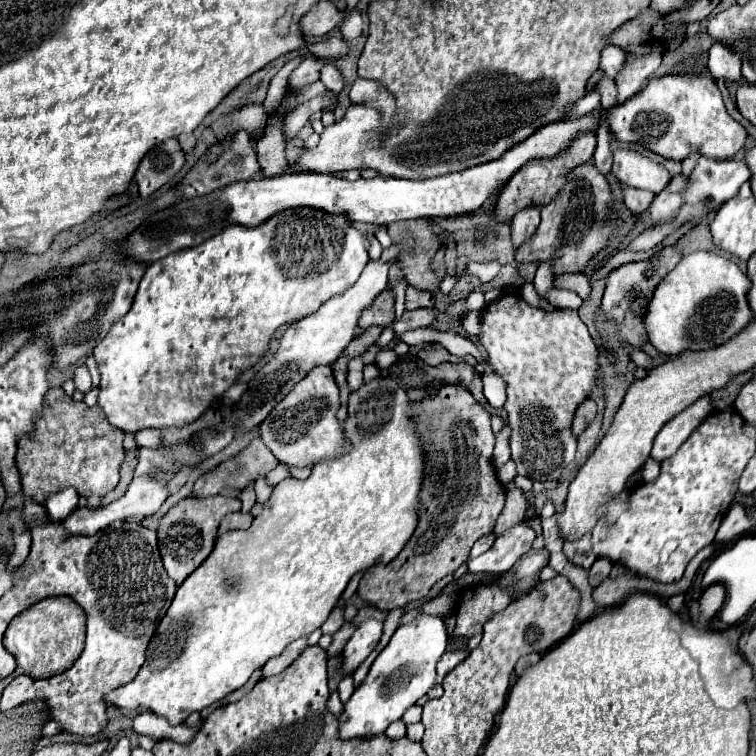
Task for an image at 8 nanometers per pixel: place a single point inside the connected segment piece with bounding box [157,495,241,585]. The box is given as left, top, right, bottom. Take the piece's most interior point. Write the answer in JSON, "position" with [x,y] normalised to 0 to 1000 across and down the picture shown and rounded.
{"position":[246,706]}

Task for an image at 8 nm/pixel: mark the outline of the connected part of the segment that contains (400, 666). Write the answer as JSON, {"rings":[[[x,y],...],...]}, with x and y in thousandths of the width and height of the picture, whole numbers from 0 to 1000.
{"rings":[[[557,813],[552,816],[552,821],[528,829],[517,848],[512,851],[512,856],[499,866],[499,872],[493,874],[483,901],[470,911],[470,917],[464,919],[464,925],[454,933],[454,943],[448,946],[448,975],[451,978],[470,978],[470,975],[496,975],[509,970],[509,964],[533,948],[533,943],[549,933],[552,925],[557,925],[575,903],[578,903],[578,890],[575,890],[575,880],[581,874],[581,869],[586,866],[589,856],[586,856],[586,819],[581,813]]]}

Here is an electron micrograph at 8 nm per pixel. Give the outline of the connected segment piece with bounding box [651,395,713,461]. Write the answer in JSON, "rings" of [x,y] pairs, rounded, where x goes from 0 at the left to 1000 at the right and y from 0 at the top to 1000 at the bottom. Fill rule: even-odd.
{"rings":[[[930,525],[922,528],[914,538],[909,538],[906,544],[901,544],[898,549],[893,549],[893,554],[885,554],[877,567],[869,573],[866,578],[866,589],[861,594],[861,604],[869,610],[877,610],[882,604],[888,604],[901,589],[903,583],[943,546],[943,536],[940,536],[940,525]]]}

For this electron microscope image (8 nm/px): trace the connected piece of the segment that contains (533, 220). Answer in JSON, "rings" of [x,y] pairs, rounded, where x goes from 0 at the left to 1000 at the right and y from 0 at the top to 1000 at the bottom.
{"rings":[[[700,274],[700,276],[687,279],[676,292],[679,327],[687,329],[692,321],[697,321],[708,311],[710,300],[713,300],[713,276]]]}

